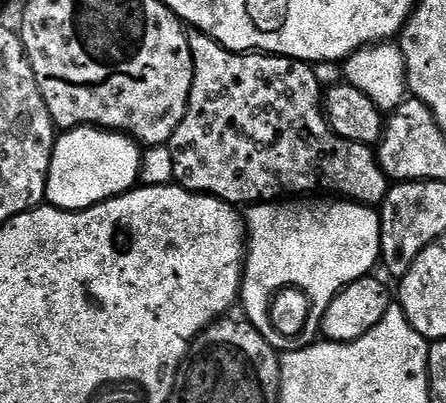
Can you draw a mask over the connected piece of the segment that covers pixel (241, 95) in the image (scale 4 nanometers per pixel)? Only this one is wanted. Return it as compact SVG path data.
M197 30L187 31L186 37L188 46L192 50L192 62L194 63L192 90L184 118L180 122L180 126L176 126L168 145L172 154L174 178L181 188L187 188L190 192L204 192L208 196L220 198L225 204L235 206L268 204L281 201L283 198L294 198L299 194L333 194L338 198L353 200L356 204L381 205L382 199L386 197L392 187L391 181L384 174L382 167L378 165L375 149L371 145L345 140L332 131L330 124L326 121L324 111L324 87L317 80L311 65L300 60L290 60L286 56L229 52L223 44L216 43L211 36L206 36Z

